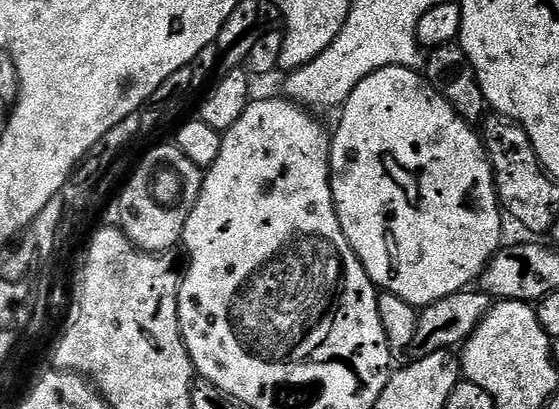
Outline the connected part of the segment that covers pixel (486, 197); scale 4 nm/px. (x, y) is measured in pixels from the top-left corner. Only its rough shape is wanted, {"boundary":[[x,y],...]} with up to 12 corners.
{"boundary":[[419,71],[362,78],[332,201],[377,289],[475,285],[505,220],[481,133]]}

